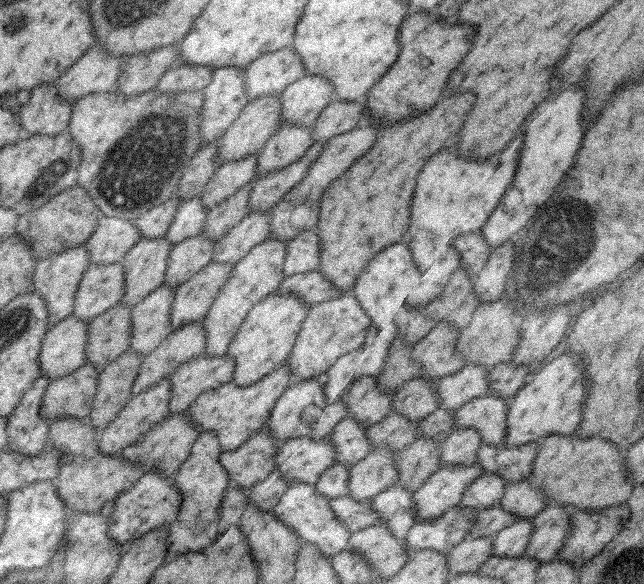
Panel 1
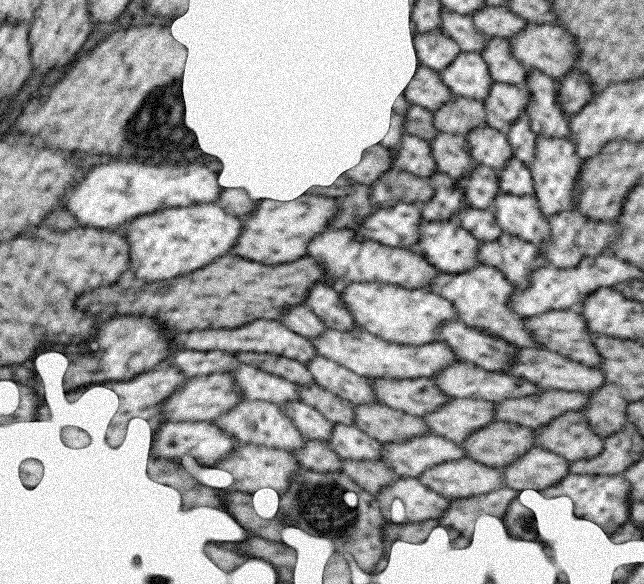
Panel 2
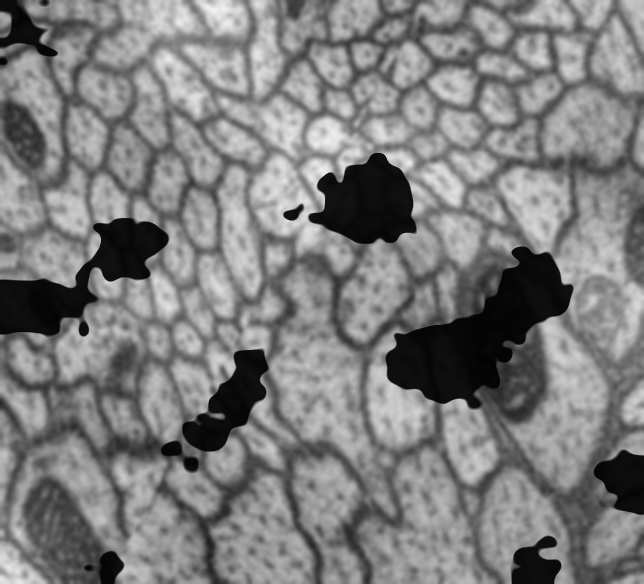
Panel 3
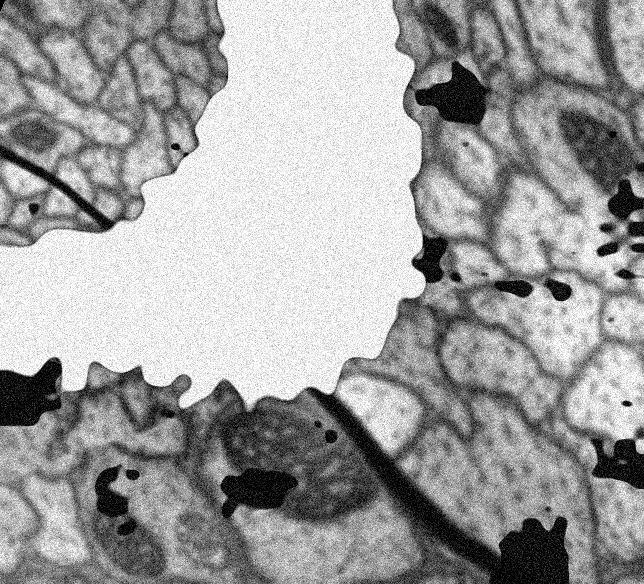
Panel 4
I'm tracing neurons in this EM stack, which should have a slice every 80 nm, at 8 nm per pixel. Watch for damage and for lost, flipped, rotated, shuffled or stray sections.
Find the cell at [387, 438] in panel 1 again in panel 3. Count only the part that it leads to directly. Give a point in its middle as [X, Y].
[389, 132]

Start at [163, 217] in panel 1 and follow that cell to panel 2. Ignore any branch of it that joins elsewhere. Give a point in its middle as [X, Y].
[370, 476]

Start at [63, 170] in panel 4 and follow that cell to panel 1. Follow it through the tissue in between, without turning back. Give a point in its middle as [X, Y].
[304, 460]

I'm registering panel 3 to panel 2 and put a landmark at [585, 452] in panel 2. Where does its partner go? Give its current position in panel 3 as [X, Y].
[89, 96]

